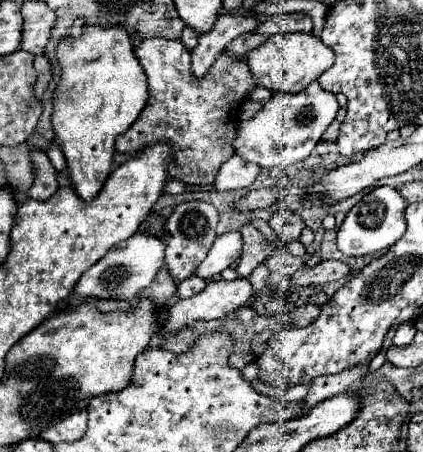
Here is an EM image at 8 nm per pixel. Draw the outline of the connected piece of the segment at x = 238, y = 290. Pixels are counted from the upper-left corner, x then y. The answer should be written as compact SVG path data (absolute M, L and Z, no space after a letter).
M239 277L235 281L211 281L205 291L201 291L199 295L193 295L189 299L181 299L179 303L175 303L173 307L169 307L167 311L167 323L165 323L165 333L161 333L161 337L167 335L175 335L187 327L191 327L197 321L213 321L213 319L221 319L227 313L235 311L237 307L243 307L245 301L253 295L253 287L249 283L249 279Z

